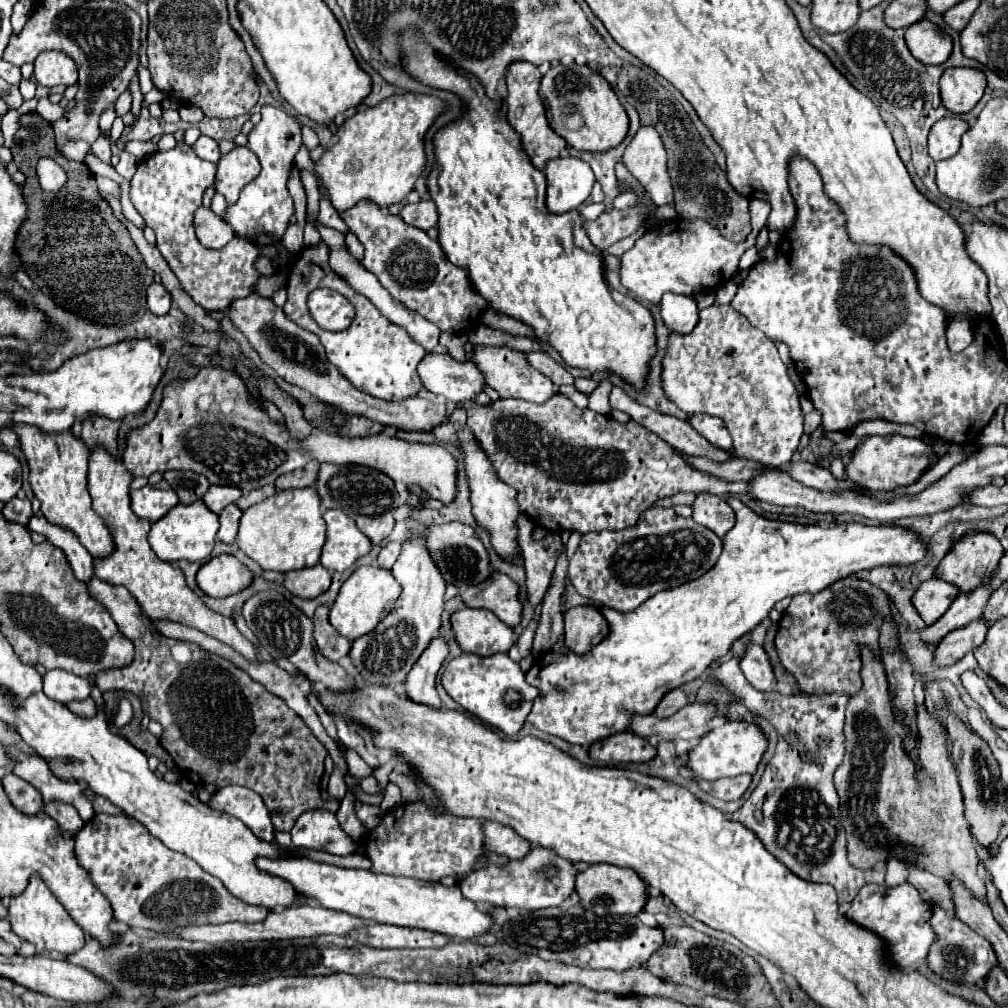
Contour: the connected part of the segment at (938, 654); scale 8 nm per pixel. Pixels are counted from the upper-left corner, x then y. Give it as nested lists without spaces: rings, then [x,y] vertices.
[[[984,619],[968,623],[968,627],[950,631],[934,649],[934,665],[948,667],[960,661],[968,651],[974,651],[978,645],[984,643],[988,631],[988,623]]]

